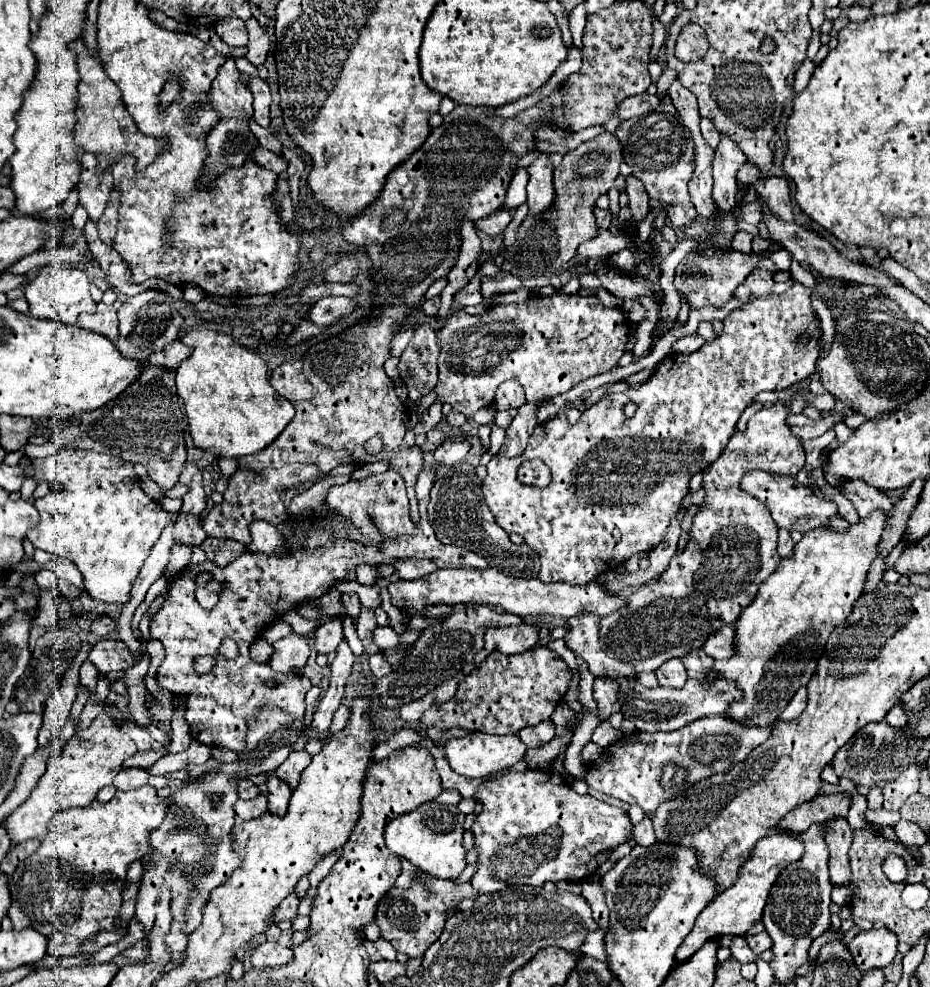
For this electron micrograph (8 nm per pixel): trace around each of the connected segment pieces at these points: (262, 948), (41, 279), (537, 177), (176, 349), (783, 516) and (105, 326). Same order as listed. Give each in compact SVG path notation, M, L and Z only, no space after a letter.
M263 943L257 945L251 953L253 967L279 967L293 959L293 951L287 947L281 947L279 943Z
M47 265L39 275L25 287L25 299L29 301L29 315L37 319L51 319L67 325L75 325L81 313L93 313L95 301L89 293L89 277L77 267L55 267Z
M547 155L537 157L529 167L529 185L527 185L527 205L529 213L543 213L555 201L553 189L553 163Z
M179 339L169 343L163 351L149 355L149 363L151 365L161 365L167 369L177 369L181 365L183 359L187 359L187 355L191 353L189 347L185 347L185 343L181 343Z
M749 471L745 473L745 477L741 479L741 489L753 497L757 497L763 505L767 505L773 521L787 531L801 531L807 533L811 529L823 527L829 523L829 517L833 513L837 513L837 505L833 499L825 499L825 497L817 497L813 495L813 491L801 483L797 483L795 477L785 477L785 475L769 475L763 471Z
M97 303L97 311L95 315L87 317L87 323L81 327L85 329L91 329L95 333L101 333L105 335L107 339L111 339L113 343L117 343L117 337L119 337L119 329L117 329L119 321L117 321L117 313L111 305L105 305L105 303Z

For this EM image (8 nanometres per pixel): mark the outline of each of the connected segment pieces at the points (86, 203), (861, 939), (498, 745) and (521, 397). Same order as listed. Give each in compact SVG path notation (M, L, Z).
M81 155L81 181L79 181L79 203L87 209L89 219L97 221L107 207L113 191L111 169L97 169L97 155Z
M885 927L861 931L849 943L849 951L861 971L883 969L897 955L897 935Z
M469 733L465 737L453 737L445 743L445 759L457 775L467 779L485 779L501 769L509 769L525 757L527 747L519 739L519 735L489 735L489 733Z
M505 381L499 385L497 395L495 395L495 409L507 411L511 407L521 407L525 405L525 393L517 381Z

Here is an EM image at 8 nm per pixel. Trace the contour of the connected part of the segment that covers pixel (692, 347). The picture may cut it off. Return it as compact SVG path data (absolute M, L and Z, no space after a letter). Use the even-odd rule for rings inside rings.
M693 333L693 335L685 335L685 337L681 337L681 339L675 341L675 345L673 345L673 353L691 354L693 351L697 351L699 347L703 347L703 343L705 343L705 339L703 339L701 335L697 335L697 333Z

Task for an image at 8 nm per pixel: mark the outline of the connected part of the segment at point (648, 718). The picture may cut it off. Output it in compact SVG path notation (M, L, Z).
M629 675L627 679L629 679L627 683L617 687L621 713L625 719L631 719L639 731L645 731L645 733L673 731L697 721L699 717L721 715L727 711L727 707L733 701L741 699L741 691L735 687L735 683L723 681L723 679L717 679L707 687L701 685L701 681L697 679L687 679L687 683L681 689L661 687L661 685L649 689L649 687L643 687L635 675Z

